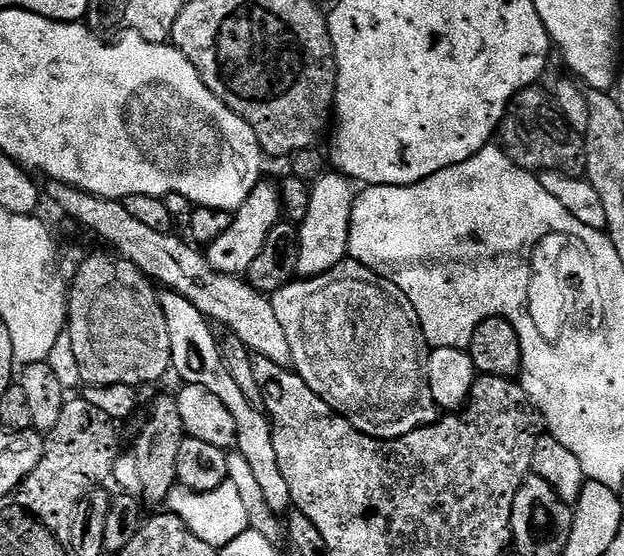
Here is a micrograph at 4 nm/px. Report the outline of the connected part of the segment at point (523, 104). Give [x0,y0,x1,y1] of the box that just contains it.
[497,88,587,178]

